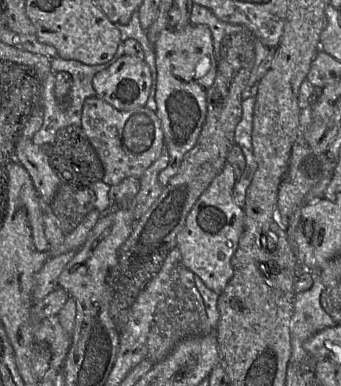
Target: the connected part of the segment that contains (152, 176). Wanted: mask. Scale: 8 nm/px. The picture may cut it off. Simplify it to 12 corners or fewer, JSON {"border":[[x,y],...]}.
{"border":[[164,145],[140,178],[130,210],[137,222],[160,196],[159,173],[169,162]]}

